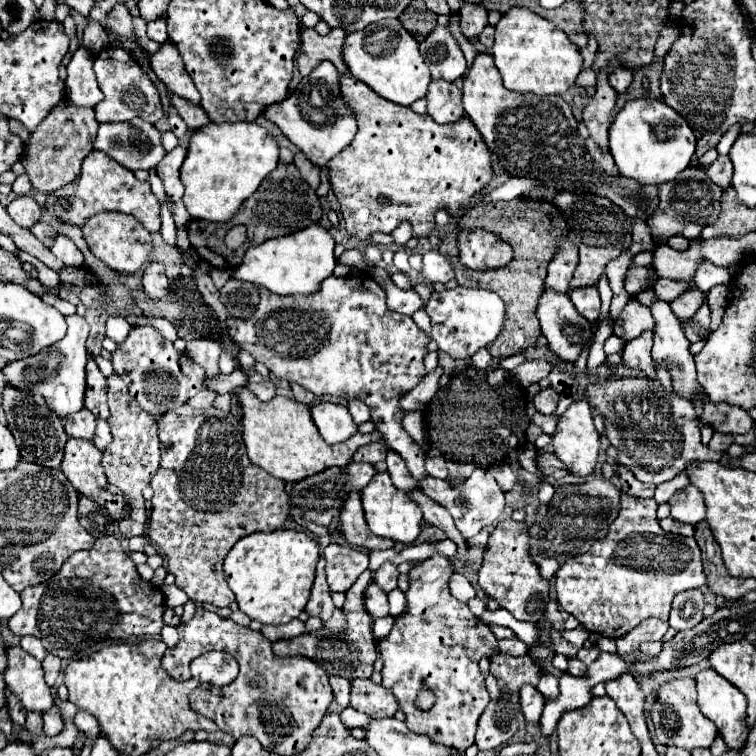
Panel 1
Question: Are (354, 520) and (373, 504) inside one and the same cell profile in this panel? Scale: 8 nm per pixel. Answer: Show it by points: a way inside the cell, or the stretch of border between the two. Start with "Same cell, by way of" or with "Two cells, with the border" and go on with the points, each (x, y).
Two cells, with the border (360, 491), (365, 519), (372, 534), (382, 538), (389, 538), (395, 543)

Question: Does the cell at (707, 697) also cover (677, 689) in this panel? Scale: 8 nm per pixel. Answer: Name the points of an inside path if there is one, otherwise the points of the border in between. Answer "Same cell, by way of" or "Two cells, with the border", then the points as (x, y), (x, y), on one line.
Two cells, with the border (695, 680), (698, 708), (708, 720), (711, 720), (718, 727), (719, 735)

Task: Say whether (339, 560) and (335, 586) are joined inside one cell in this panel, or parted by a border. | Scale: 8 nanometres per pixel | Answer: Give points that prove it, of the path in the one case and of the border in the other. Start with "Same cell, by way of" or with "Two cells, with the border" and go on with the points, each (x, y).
Same cell, by way of (340, 573)

